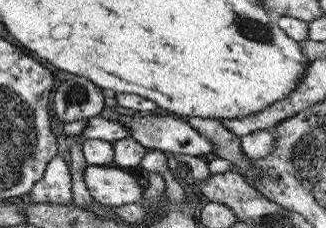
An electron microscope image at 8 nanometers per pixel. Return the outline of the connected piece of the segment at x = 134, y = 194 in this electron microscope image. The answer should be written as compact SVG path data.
M87 164L83 181L93 199L106 206L123 206L143 200L143 188L133 174L123 168Z

